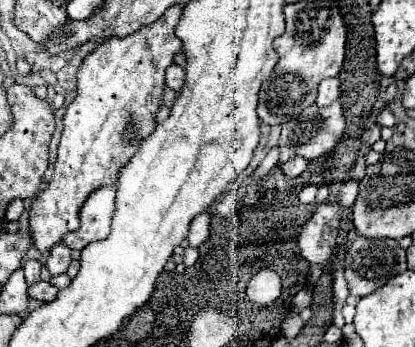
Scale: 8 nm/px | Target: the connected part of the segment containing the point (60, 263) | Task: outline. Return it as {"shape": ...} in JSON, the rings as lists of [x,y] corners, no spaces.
{"shape":[[[57,244],[51,248],[51,256],[47,260],[47,270],[51,276],[57,276],[57,274],[63,274],[67,272],[67,266],[71,264],[71,250],[65,250],[65,246]]]}

